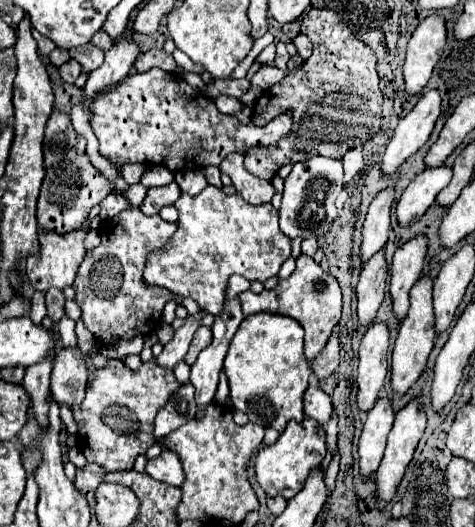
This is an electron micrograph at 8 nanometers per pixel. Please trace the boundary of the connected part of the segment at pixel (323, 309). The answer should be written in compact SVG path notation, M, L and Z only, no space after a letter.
M301 254L295 260L295 270L289 278L281 280L277 288L273 290L263 290L261 294L255 294L251 290L239 294L243 314L257 314L257 312L273 312L273 314L283 314L295 318L303 330L305 330L305 358L311 362L327 344L333 328L337 326L341 318L341 288L337 280L325 272L311 256Z

